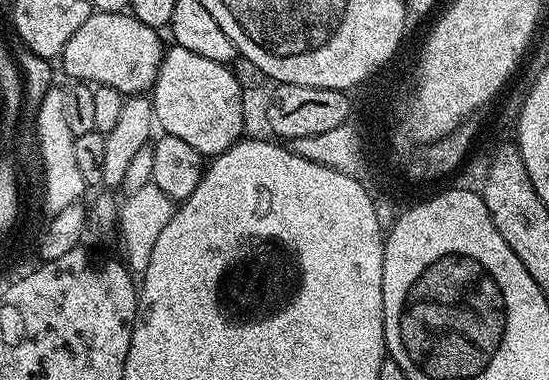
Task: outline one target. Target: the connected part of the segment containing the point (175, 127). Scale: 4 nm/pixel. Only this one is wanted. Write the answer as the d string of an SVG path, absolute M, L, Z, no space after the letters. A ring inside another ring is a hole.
M171 44L163 52L162 66L154 80L152 100L157 128L165 135L176 135L196 147L203 158L219 157L228 147L243 140L246 109L242 106L244 90L234 78L230 65L212 63L204 55L195 55L184 47Z

